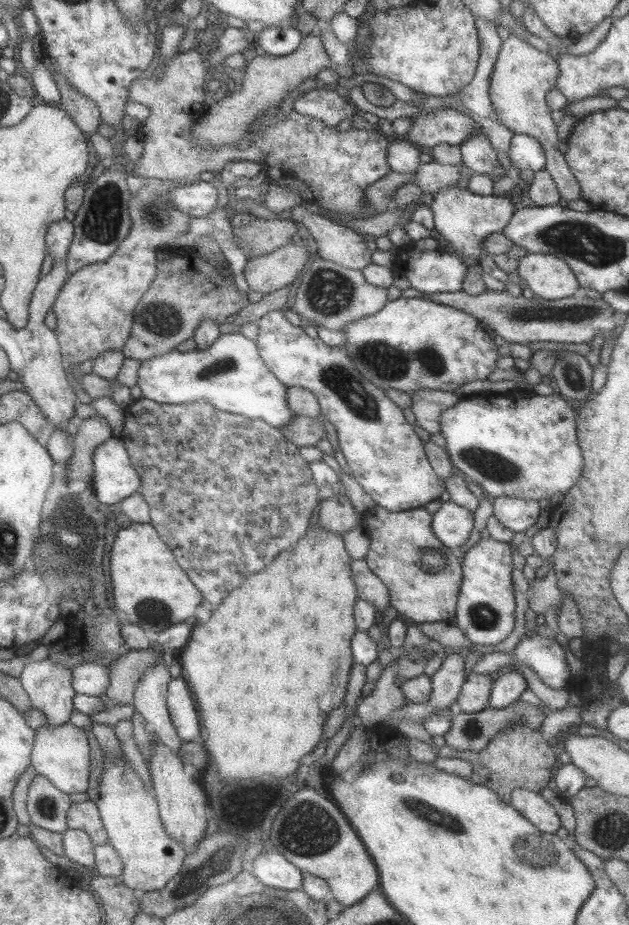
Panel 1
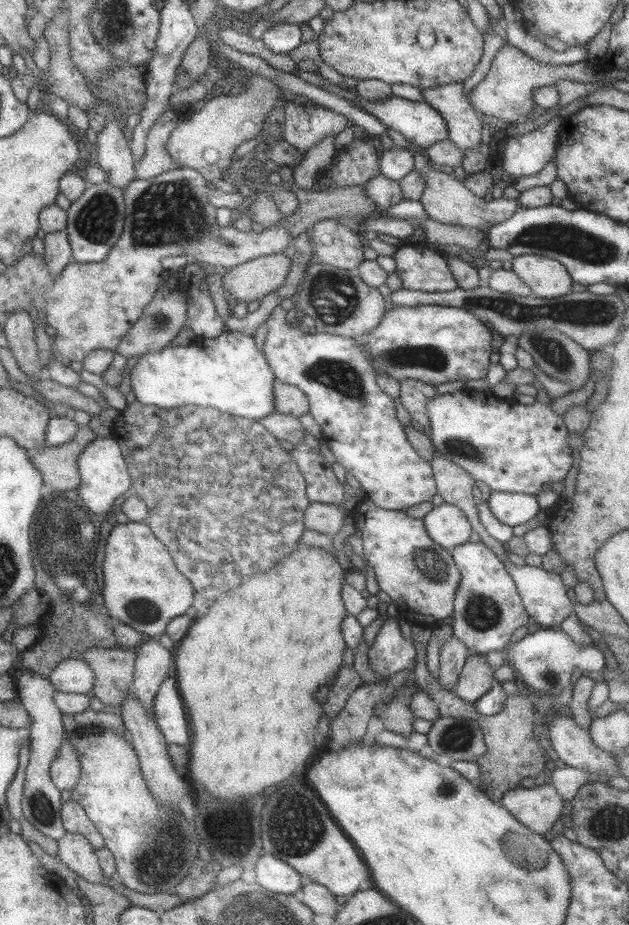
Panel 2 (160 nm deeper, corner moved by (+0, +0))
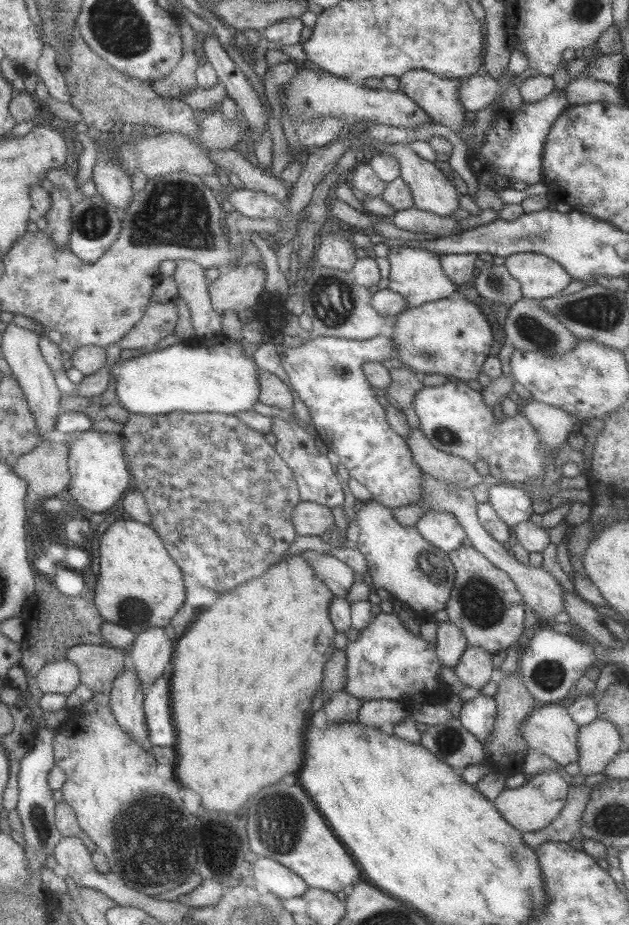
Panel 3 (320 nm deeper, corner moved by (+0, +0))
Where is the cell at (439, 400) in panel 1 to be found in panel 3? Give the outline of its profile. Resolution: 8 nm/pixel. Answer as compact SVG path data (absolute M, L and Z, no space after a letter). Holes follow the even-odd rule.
M395 364L388 365L388 369L391 376L390 384L387 386L388 393L398 402L398 406L406 415L409 424L412 427L420 428L413 401L424 386L421 375L412 372L409 368L400 368Z

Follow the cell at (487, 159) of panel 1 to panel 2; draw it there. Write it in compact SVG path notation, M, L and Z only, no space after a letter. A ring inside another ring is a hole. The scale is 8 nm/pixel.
M455 82L443 84L434 88L424 88L418 86L421 90L423 101L430 104L430 107L436 109L442 119L446 121L448 127L448 139L454 142L463 152L465 150L474 150L482 142L483 130L480 123L479 113L472 107L471 102L464 96L464 83Z

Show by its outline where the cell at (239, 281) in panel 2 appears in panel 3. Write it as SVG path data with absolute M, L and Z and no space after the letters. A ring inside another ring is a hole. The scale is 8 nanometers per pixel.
M238 265L222 271L222 274L208 285L213 309L222 314L228 310L236 313L258 305L265 287L266 272L256 265Z

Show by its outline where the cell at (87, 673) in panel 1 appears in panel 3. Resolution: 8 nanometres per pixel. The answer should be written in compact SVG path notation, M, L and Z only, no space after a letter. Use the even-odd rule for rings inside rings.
M67 659L46 664L35 677L37 686L43 693L68 695L81 682L80 669Z

